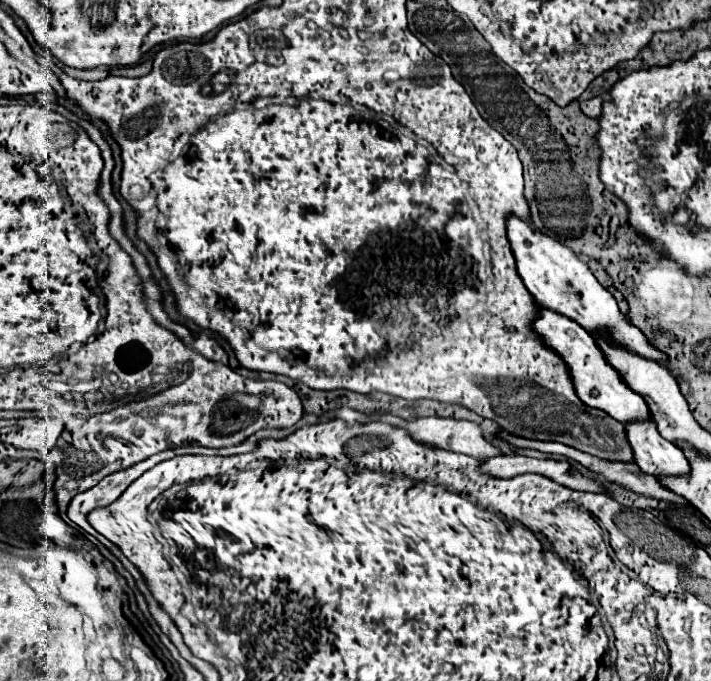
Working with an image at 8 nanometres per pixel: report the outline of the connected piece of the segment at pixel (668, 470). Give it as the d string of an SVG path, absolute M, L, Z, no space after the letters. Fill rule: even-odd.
M651 418L625 422L625 434L633 450L633 462L645 474L683 476L683 472L687 472L687 460L683 460L683 452L659 436Z

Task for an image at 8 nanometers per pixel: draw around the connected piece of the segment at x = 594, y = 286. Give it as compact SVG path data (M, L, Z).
M507 214L505 220L507 220L505 222L507 240L509 240L511 252L515 256L517 274L523 280L523 284L527 286L527 290L531 292L531 296L535 296L535 300L541 306L565 314L567 318L581 324L587 332L597 330L597 326L601 326L601 324L611 324L613 338L619 344L627 344L627 348L639 352L641 356L647 356L649 360L655 360L655 362L667 360L667 356L663 356L663 352L659 352L659 350L651 348L651 344L647 344L647 338L643 336L643 332L639 332L639 328L629 324L629 320L619 312L615 298L597 282L597 278L591 274L587 262L583 262L571 248L541 234L539 230L535 230L531 224L527 224L525 220L521 220L517 216Z

